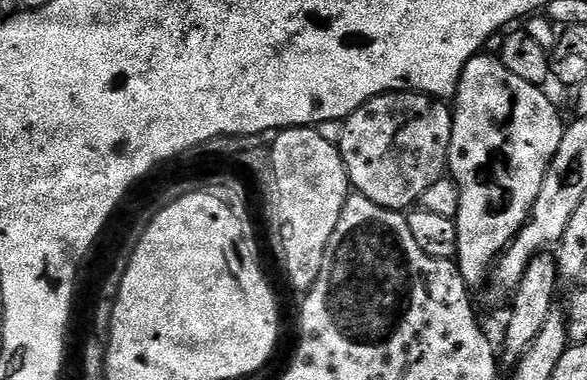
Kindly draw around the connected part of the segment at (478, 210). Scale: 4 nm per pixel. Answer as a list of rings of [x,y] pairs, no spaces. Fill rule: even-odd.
[[[478,54],[470,58],[463,74],[457,83],[457,94],[451,104],[453,113],[453,129],[451,130],[451,146],[449,147],[449,162],[447,165],[448,175],[457,184],[459,190],[459,210],[457,211],[457,233],[459,242],[457,243],[457,254],[455,263],[461,272],[470,289],[477,290],[481,283],[490,279],[491,273],[496,265],[498,256],[508,248],[510,242],[521,233],[521,227],[529,221],[531,210],[535,206],[535,198],[539,198],[539,186],[543,186],[543,178],[547,174],[547,166],[551,158],[555,158],[555,150],[559,150],[559,142],[563,142],[566,121],[561,121],[561,116],[557,113],[557,108],[553,105],[551,97],[545,93],[544,87],[525,81],[524,78],[518,78],[503,66],[503,62],[496,55]]]

